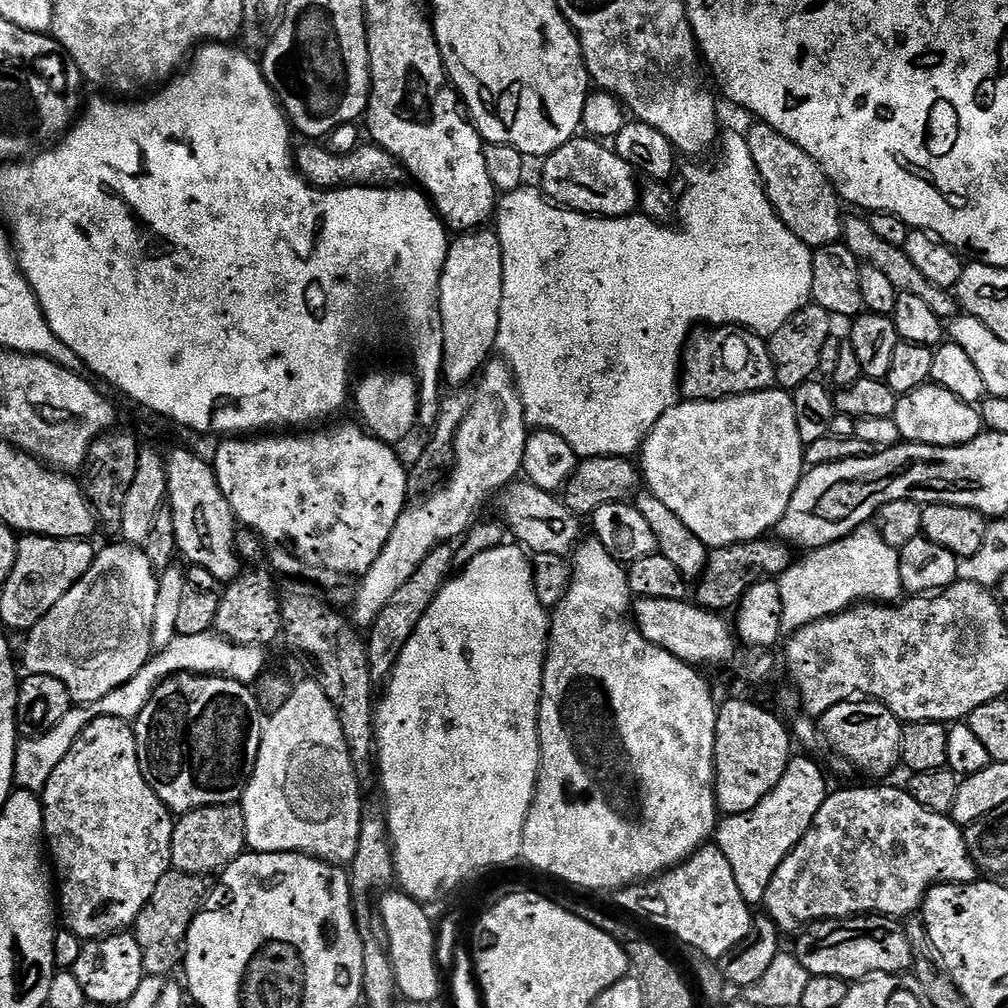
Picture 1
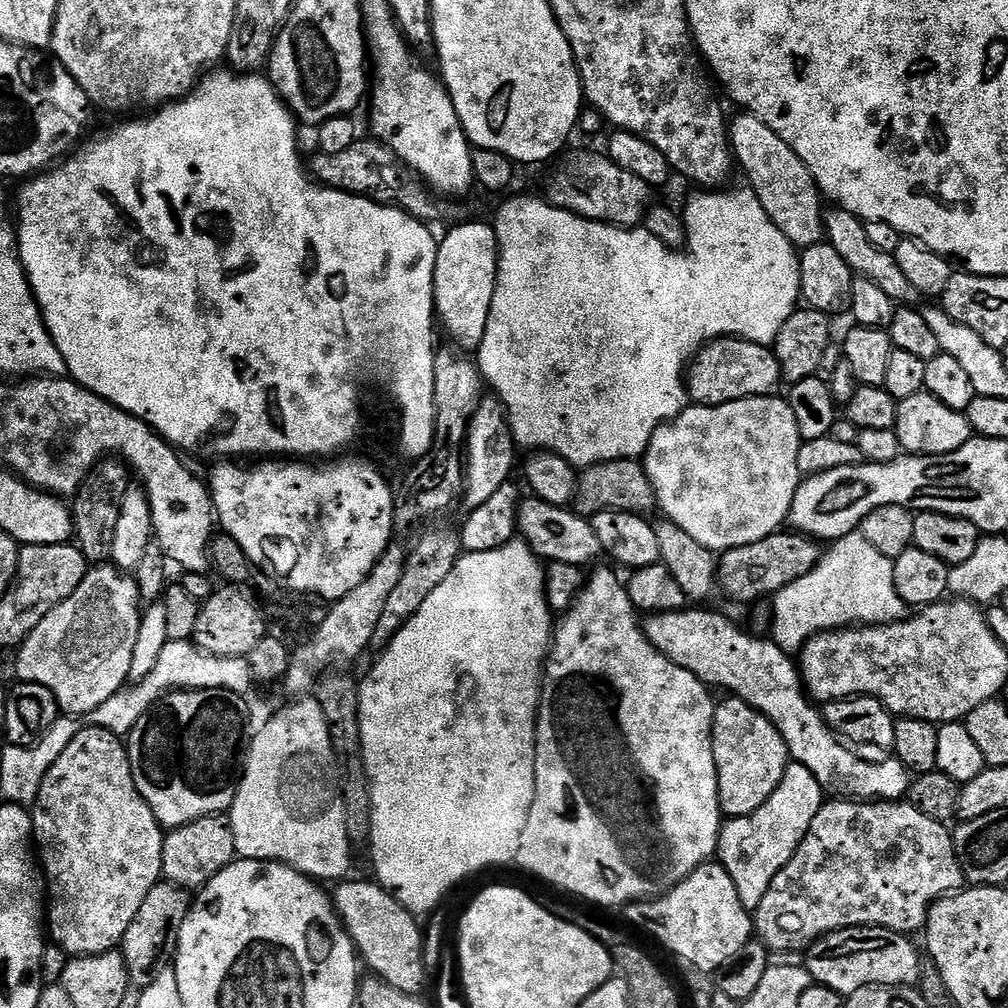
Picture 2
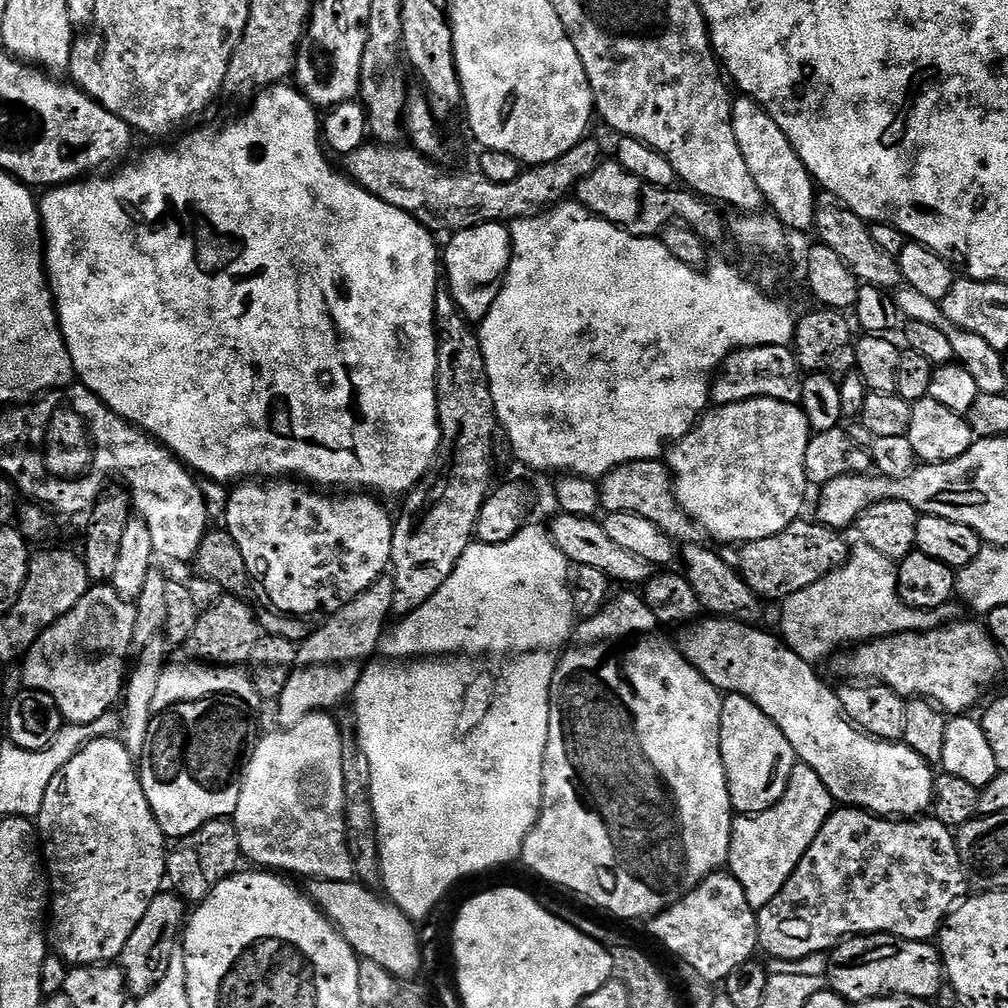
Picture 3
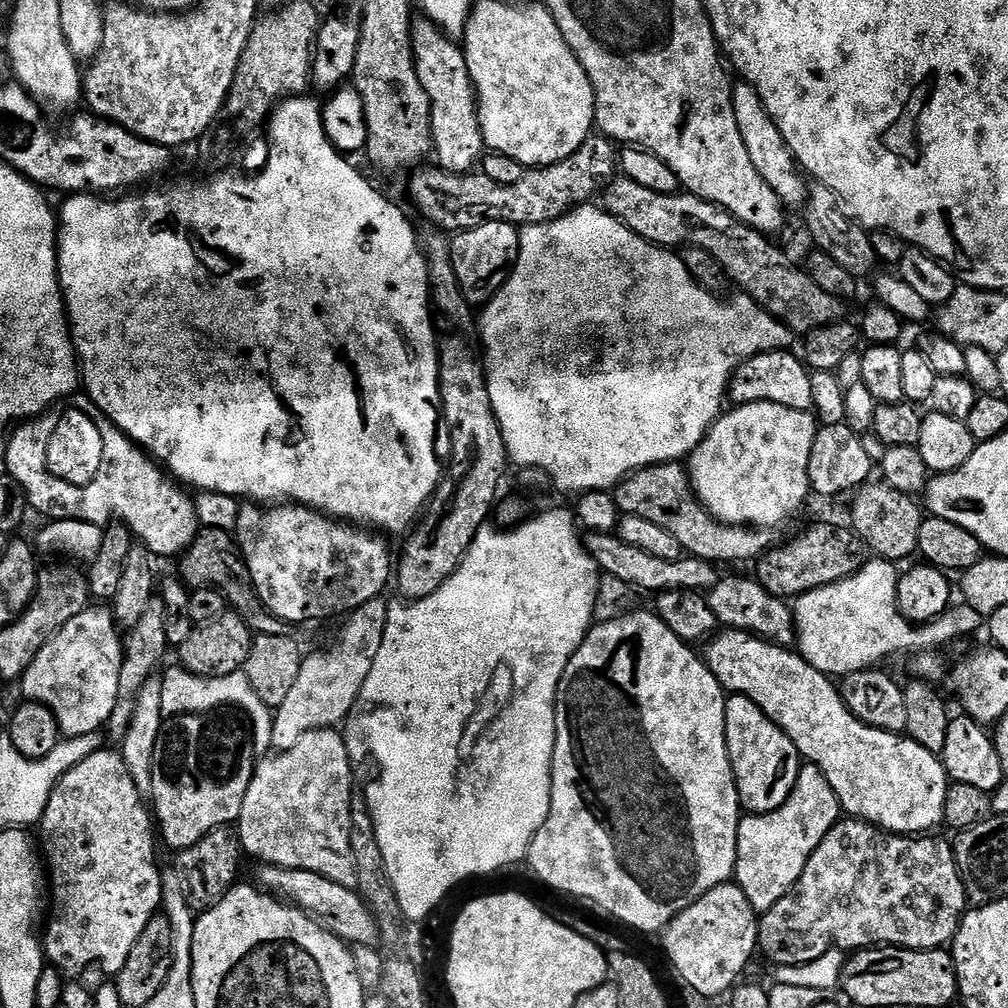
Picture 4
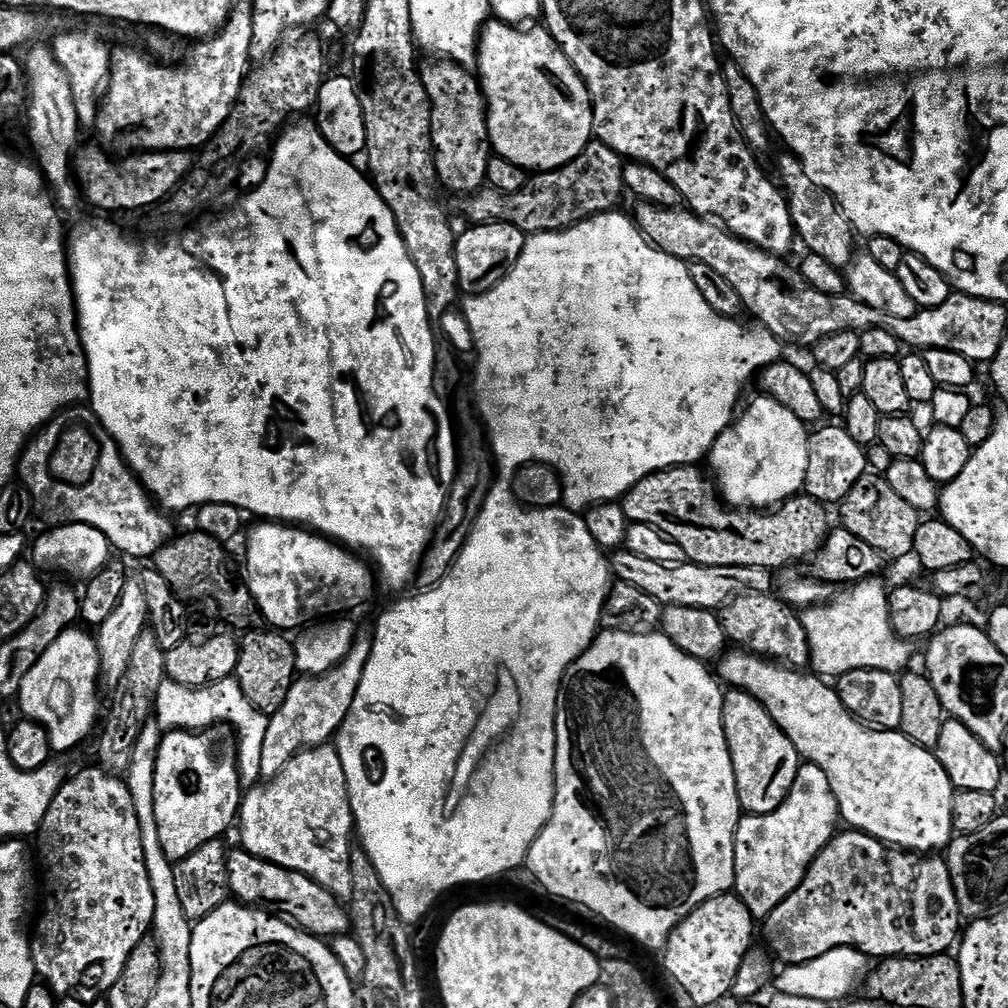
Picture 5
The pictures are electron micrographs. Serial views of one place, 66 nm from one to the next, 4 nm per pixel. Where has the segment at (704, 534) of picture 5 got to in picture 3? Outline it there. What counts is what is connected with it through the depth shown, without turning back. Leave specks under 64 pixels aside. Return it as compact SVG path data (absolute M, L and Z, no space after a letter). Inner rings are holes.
M663 459L639 460L618 466L613 472L606 473L598 487L600 505L605 513L625 512L650 518L654 526L661 528L671 540L677 542L696 542L701 539L699 536L702 536L702 529L680 505L672 473Z

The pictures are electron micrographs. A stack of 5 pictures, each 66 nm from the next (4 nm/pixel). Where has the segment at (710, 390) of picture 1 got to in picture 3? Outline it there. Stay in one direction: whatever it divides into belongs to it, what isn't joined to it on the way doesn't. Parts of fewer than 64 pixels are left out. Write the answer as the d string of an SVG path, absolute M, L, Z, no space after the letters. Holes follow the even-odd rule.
M791 347L740 348L731 352L720 365L712 380L710 396L717 405L737 404L759 396L769 396L787 404L799 404L801 383L802 369L796 363L796 354Z

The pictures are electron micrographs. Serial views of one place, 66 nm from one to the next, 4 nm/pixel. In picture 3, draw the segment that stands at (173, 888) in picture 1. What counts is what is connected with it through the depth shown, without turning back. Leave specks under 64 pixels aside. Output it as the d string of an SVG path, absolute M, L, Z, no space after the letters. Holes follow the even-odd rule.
M164 890L154 897L146 914L142 914L142 922L134 926L134 934L124 947L120 959L120 966L124 969L125 989L135 999L148 996L160 983L167 979L172 955L177 955L178 941L186 927L186 912L184 916L185 901L175 891Z

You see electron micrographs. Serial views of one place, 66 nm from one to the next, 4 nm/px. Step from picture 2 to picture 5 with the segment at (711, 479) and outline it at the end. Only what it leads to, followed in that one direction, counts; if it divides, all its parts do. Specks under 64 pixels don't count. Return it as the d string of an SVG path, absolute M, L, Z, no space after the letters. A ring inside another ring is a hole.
M763 394L757 396L745 412L743 409L735 417L732 427L717 438L706 457L707 463L712 463L710 472L724 503L741 510L772 510L785 500L801 495L806 482L806 466L810 464L809 425L800 421L794 410L782 406L782 402Z

